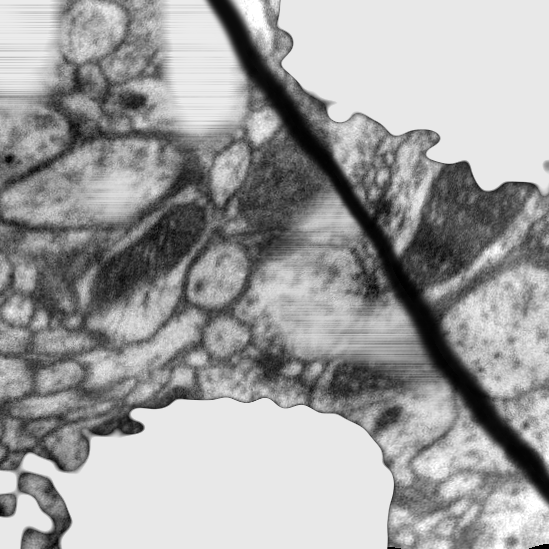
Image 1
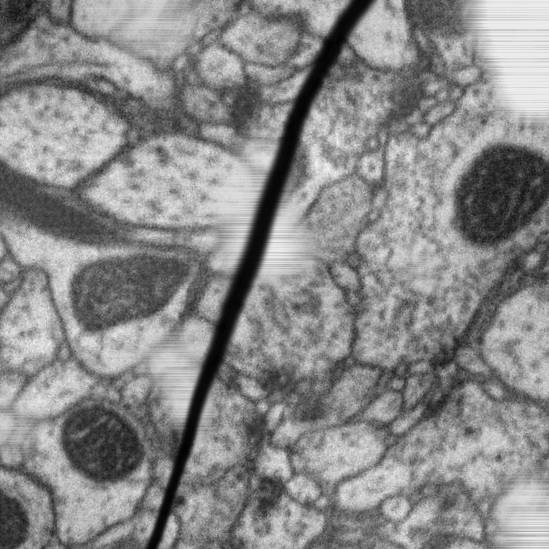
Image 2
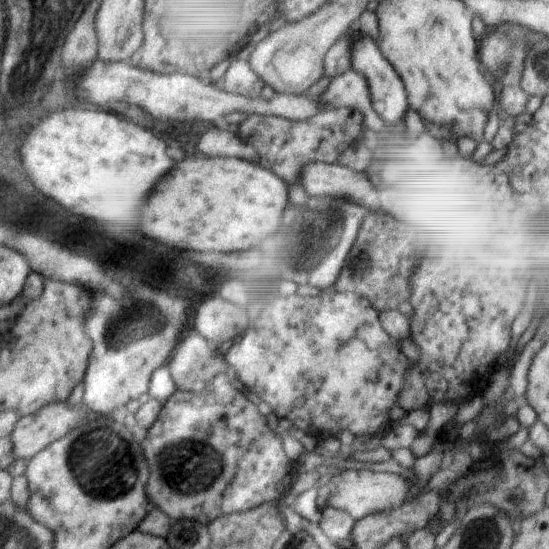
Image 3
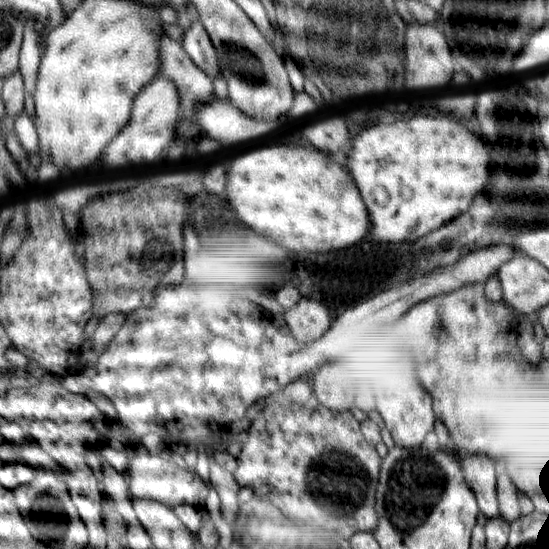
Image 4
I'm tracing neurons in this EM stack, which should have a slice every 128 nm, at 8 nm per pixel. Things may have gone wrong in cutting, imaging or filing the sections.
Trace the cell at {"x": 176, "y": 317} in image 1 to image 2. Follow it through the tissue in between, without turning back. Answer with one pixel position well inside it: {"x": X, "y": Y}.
{"x": 61, "y": 385}

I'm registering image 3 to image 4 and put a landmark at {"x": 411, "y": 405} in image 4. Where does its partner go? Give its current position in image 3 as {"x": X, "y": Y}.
{"x": 104, "y": 387}

